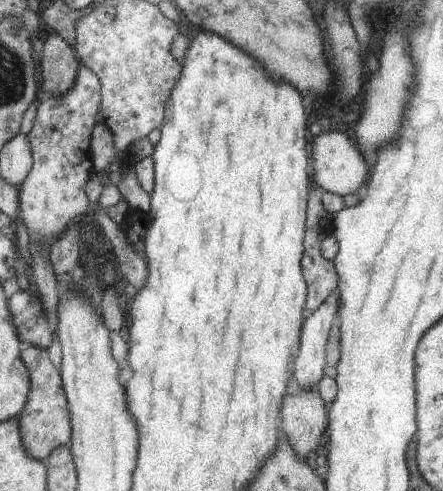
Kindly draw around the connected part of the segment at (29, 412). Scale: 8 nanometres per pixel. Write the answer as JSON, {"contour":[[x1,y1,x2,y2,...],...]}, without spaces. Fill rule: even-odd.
{"contour":[[23,343,20,348,20,359,25,368,28,368,30,378,30,389,25,408,17,416,21,440,25,452,31,458,45,462,53,449,70,444,72,430,69,403,62,383,62,376,49,360,47,351]]}

